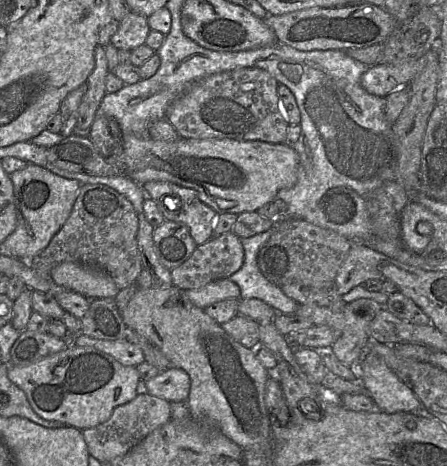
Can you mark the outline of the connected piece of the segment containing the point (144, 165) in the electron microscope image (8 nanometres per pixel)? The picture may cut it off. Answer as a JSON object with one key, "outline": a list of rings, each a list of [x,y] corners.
{"outline":[[[122,133],[121,149],[132,181],[139,185],[149,181],[168,181],[191,188],[218,214],[257,211],[273,201],[281,189],[295,184],[299,167],[299,156],[293,146],[259,140],[180,137],[174,141],[160,141],[149,136]]]}

